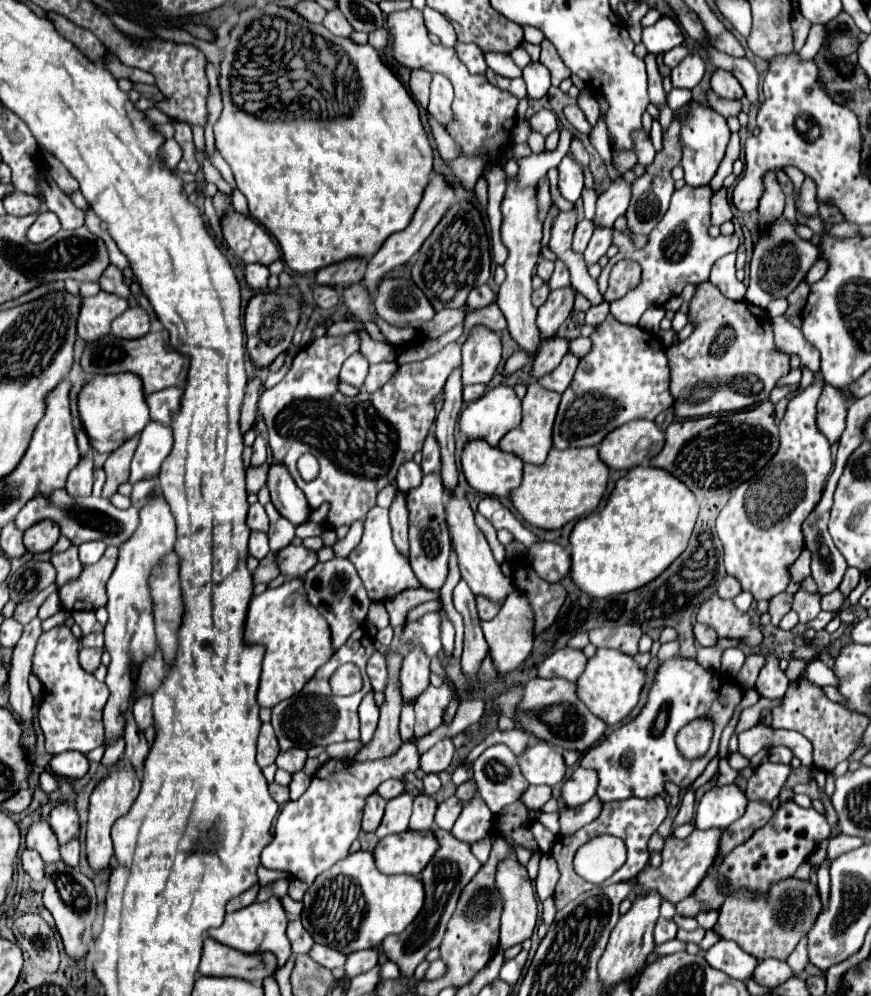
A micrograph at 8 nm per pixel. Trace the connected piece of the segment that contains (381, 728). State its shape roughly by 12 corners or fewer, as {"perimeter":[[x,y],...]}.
{"perimeter":[[390,652],[386,702],[370,744],[356,760],[390,756],[402,744],[398,720],[402,694],[398,672],[402,656]]}

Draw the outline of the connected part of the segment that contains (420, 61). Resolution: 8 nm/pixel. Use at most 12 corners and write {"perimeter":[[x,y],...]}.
{"perimeter":[[420,10],[388,14],[394,58],[454,84],[460,146],[446,166],[466,192],[508,154],[518,98],[434,46]]}

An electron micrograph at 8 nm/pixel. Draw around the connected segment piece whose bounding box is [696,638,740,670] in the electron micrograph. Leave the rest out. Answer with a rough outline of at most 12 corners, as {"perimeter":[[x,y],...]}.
{"perimeter":[[718,638],[714,646],[698,648],[698,662],[718,670],[722,652],[740,646],[740,638]]}

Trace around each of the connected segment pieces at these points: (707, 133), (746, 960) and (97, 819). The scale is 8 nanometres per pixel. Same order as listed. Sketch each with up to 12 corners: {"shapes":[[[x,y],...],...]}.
{"shapes":[[[698,102],[682,122],[688,186],[706,186],[726,152],[724,116]],[[730,940],[704,954],[712,968],[748,980],[758,964]],[[118,764],[92,792],[86,858],[114,856],[110,830],[132,808],[140,776]]]}

